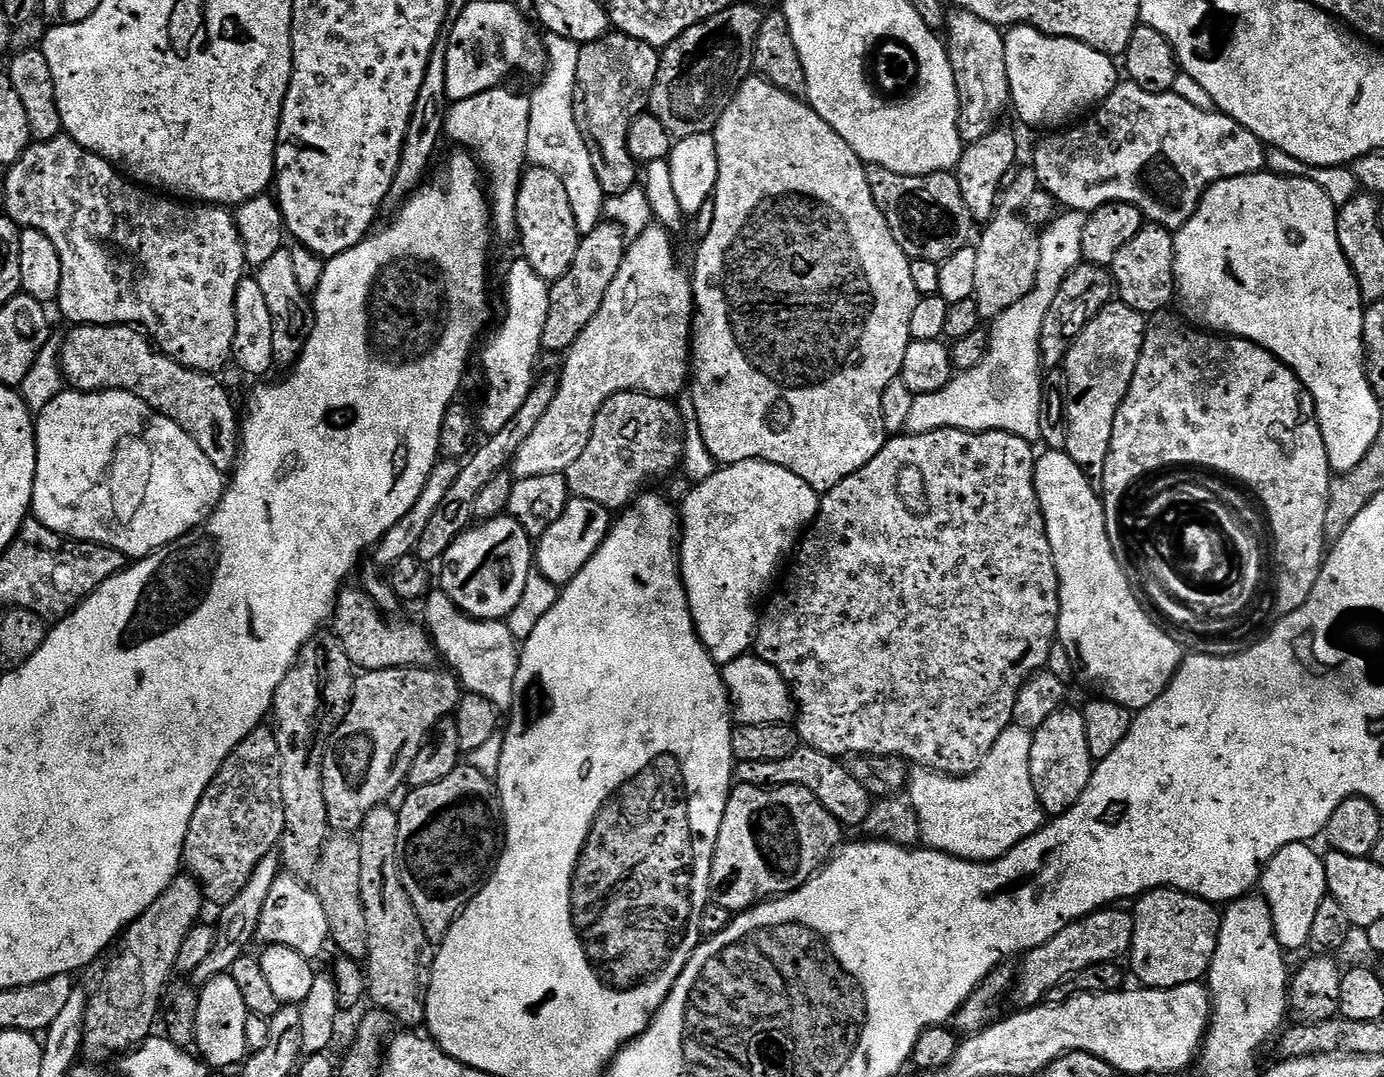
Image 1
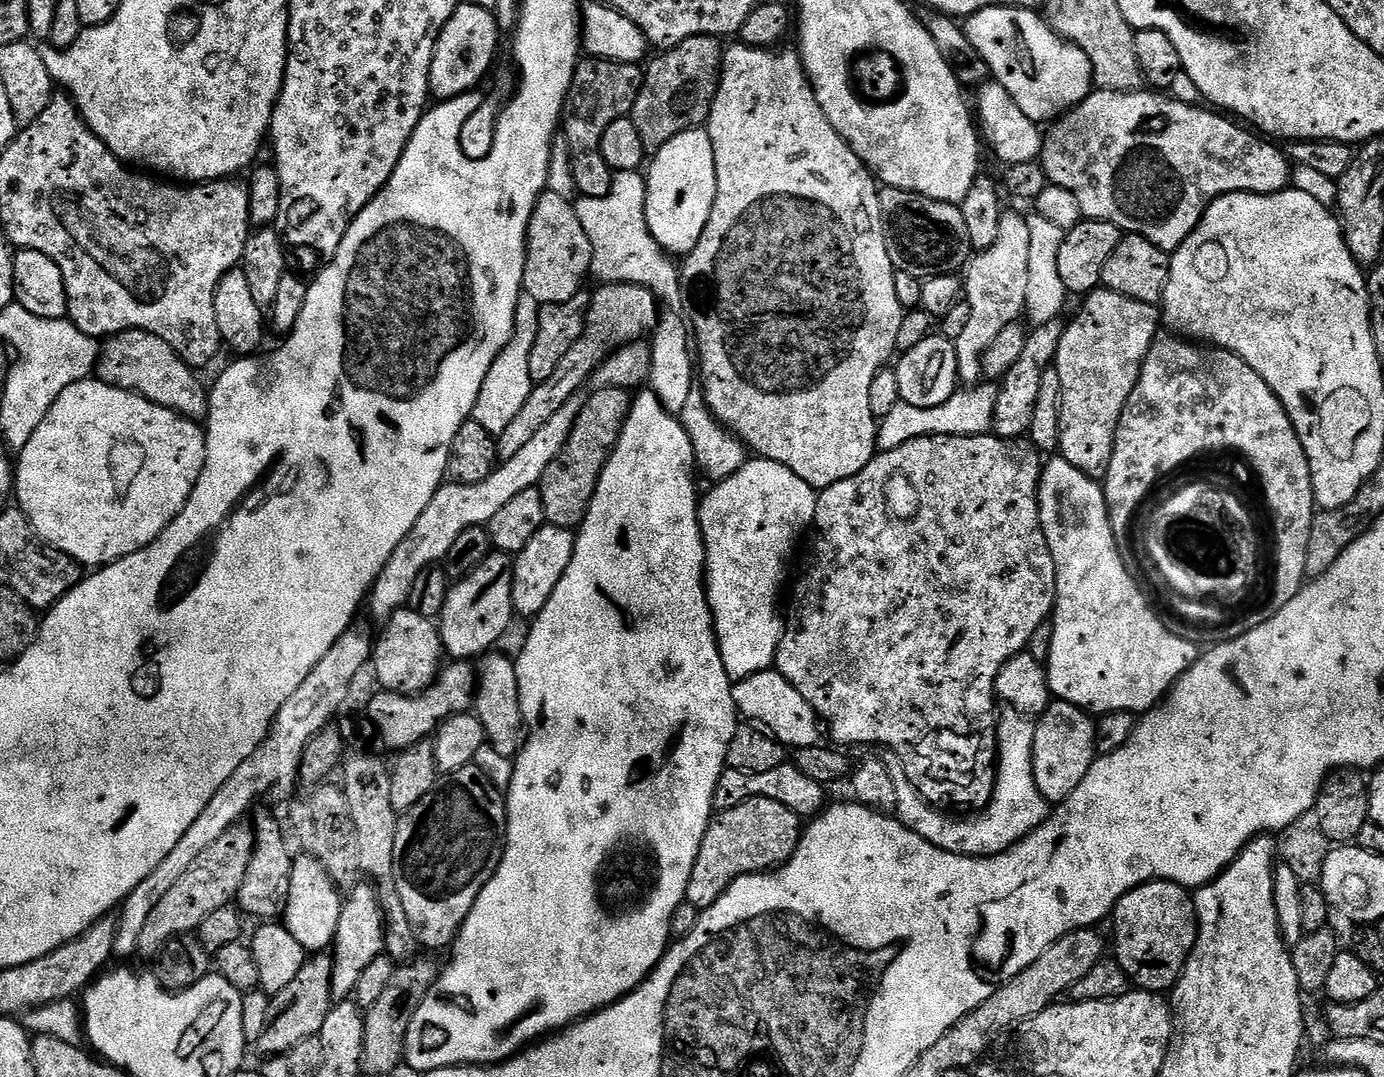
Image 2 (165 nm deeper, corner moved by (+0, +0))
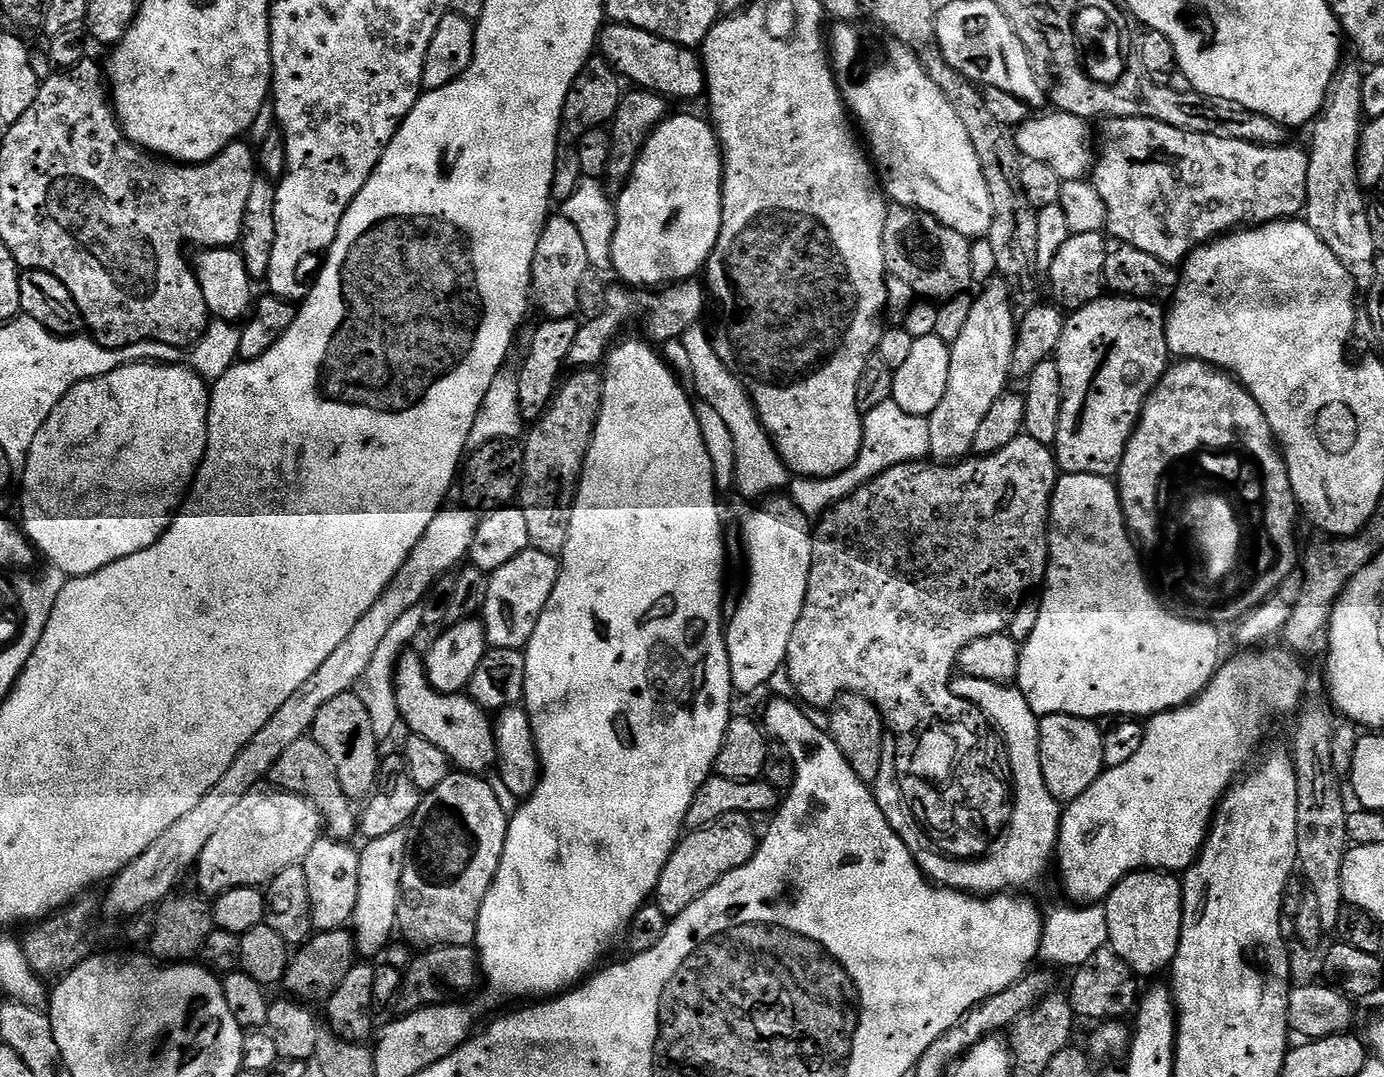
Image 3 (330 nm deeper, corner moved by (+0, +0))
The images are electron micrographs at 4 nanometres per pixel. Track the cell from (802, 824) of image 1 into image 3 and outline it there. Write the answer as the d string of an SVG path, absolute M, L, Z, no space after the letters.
M728 812L722 818L710 822L710 826L697 828L681 835L680 843L670 854L658 886L654 893L654 902L669 918L682 914L699 898L710 890L717 880L727 872L742 866L756 852L758 832L752 829L753 817L746 812Z

